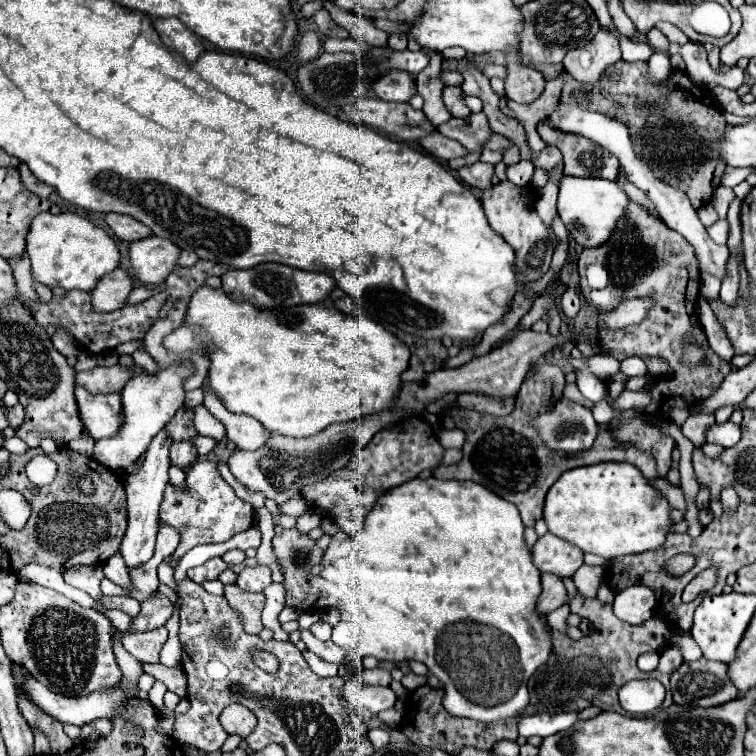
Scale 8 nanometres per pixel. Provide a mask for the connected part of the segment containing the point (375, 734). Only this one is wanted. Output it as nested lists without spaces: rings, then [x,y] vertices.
[[[373,728],[369,730],[369,740],[375,750],[381,750],[389,742],[389,732],[385,728]]]

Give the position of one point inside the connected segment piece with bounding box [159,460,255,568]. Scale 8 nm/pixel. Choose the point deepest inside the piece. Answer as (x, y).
(206, 509)

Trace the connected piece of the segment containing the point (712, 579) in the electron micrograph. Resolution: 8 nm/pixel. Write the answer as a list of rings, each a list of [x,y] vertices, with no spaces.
[[[707,568],[701,574],[697,574],[683,590],[683,602],[691,602],[695,600],[699,594],[703,594],[705,590],[709,592],[717,582],[717,568]]]

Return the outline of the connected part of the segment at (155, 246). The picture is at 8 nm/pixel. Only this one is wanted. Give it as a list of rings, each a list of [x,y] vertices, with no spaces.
[[[149,236],[129,248],[135,278],[141,284],[161,284],[177,268],[181,250],[167,238]]]

